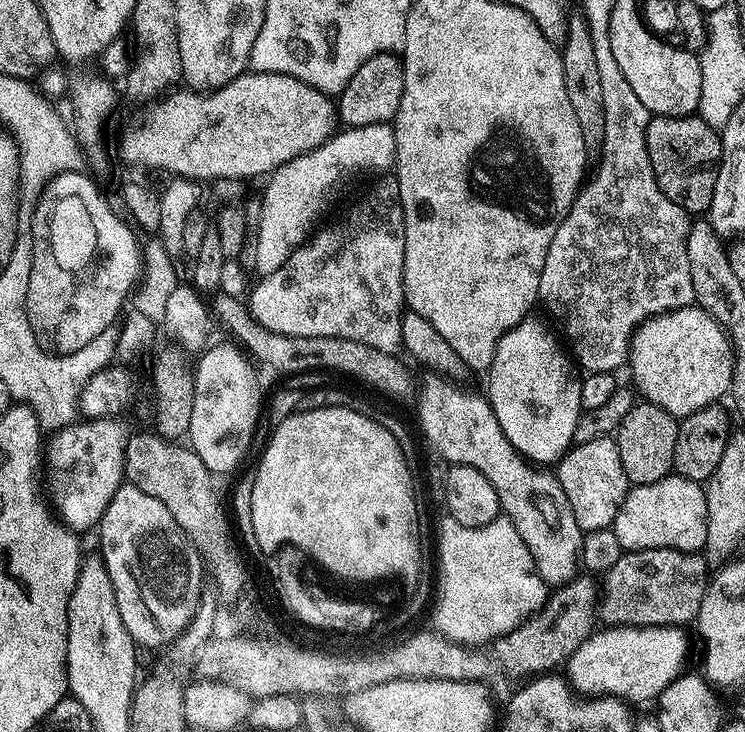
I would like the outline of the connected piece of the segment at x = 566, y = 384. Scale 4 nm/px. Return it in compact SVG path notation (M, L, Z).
M525 318L521 324L511 328L496 343L496 353L486 373L486 379L488 379L486 399L494 410L494 418L498 418L498 426L502 426L502 434L510 438L513 446L537 465L552 466L573 445L574 426L579 422L582 411L580 406L581 377L576 376L577 365L566 351L565 345L558 339L557 333L555 331L552 333L542 321L532 319Z

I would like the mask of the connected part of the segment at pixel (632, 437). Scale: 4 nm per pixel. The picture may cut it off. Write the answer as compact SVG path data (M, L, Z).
M647 402L633 403L630 414L622 418L619 428L614 433L618 446L618 458L622 458L622 470L626 470L629 485L658 482L673 471L675 462L675 443L680 425L677 417L671 416L656 404Z

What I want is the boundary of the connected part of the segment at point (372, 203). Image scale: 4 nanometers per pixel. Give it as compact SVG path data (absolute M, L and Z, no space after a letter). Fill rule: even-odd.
M395 175L381 176L384 177L349 210L348 216L313 231L310 239L286 258L284 267L270 277L269 284L272 285L269 288L251 289L252 317L262 322L262 326L287 336L337 336L357 340L383 352L396 354L401 351L404 342L402 322L406 311L404 211Z

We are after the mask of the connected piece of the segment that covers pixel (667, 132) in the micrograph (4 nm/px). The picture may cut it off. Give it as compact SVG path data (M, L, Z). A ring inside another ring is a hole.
M698 114L691 116L652 116L646 130L646 150L650 154L650 166L656 175L658 186L670 202L682 206L690 214L704 214L712 206L714 186L720 169L722 142L720 132L710 127Z

